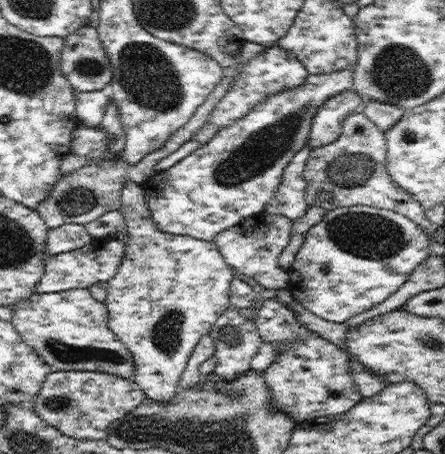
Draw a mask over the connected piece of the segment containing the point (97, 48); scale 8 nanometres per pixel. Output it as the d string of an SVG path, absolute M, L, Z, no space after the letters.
M89 25L66 37L60 68L77 93L103 90L113 78L113 68L98 32Z

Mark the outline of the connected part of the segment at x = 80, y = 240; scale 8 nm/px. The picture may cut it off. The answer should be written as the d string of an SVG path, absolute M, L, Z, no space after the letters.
M63 224L56 229L49 229L46 239L46 254L62 254L70 252L91 243L85 225Z

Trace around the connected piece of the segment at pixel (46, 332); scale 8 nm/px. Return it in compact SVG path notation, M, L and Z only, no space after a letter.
M73 288L62 293L34 293L28 300L16 303L11 323L30 348L51 366L51 372L100 371L134 380L135 366L128 347L110 330L109 312L103 302L95 300L88 289Z

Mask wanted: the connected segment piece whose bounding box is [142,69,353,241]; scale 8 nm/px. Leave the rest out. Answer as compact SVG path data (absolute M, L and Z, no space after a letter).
M353 69L328 74L309 74L306 83L266 97L244 118L233 122L230 126L220 128L210 142L186 156L181 162L174 164L168 170L157 171L154 176L145 180L142 184L143 192L158 230L212 241L223 230L236 226L245 217L264 210L282 182L284 169L308 142L316 111L326 99L351 91L352 77Z

